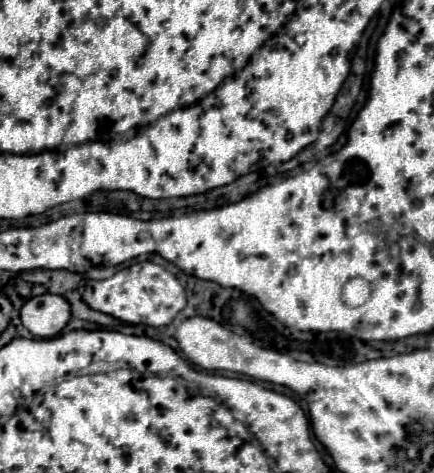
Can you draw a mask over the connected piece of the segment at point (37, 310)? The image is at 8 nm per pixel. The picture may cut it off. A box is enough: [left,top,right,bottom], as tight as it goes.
[21,295,71,337]

